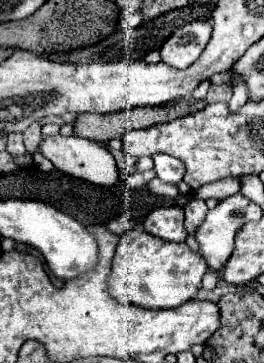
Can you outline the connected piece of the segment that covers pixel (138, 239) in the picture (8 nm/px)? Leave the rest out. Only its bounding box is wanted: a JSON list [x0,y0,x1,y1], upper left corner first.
[108,228,208,310]

